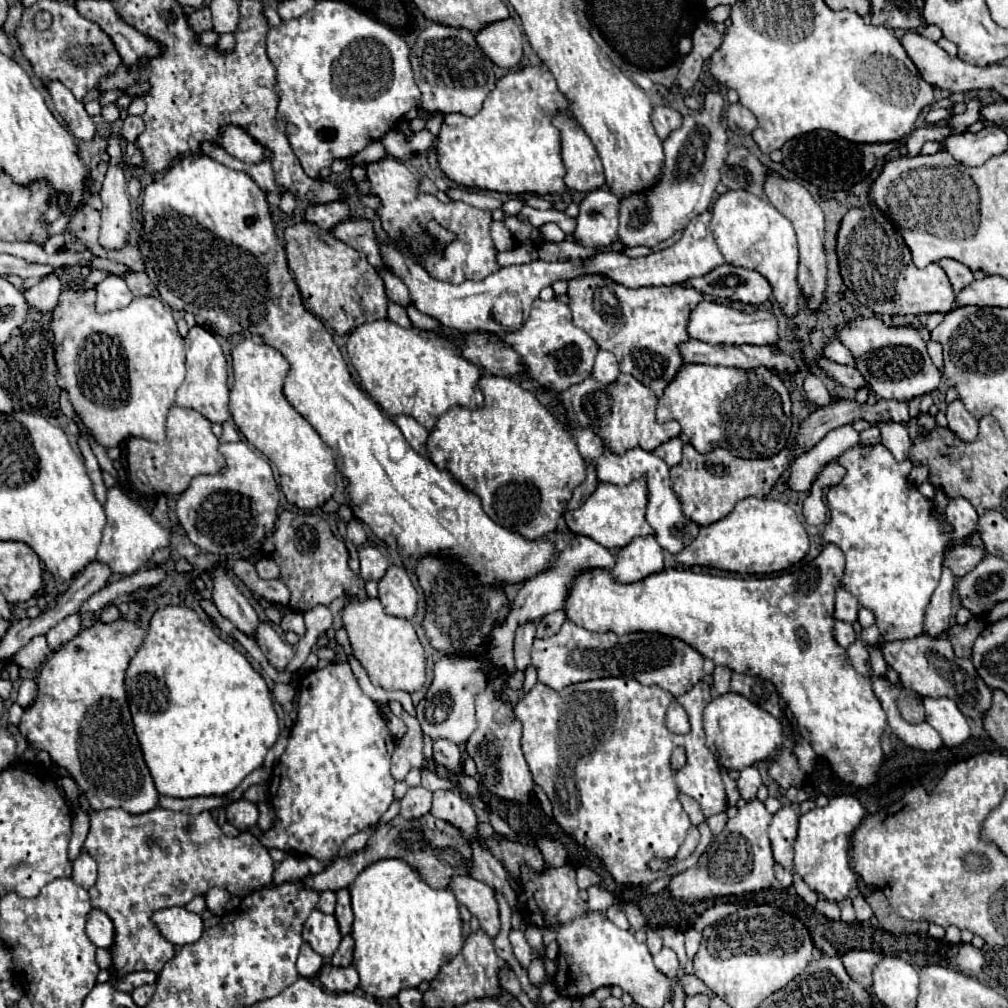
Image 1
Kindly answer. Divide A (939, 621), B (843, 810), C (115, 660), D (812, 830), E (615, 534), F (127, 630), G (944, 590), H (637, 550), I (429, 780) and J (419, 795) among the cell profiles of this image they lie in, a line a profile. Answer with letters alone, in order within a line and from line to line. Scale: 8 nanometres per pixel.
A G
B D
C F
E
H
I
J

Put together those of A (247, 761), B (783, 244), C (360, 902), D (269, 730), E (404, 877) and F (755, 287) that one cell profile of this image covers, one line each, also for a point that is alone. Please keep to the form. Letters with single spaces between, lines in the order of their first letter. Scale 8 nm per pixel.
A D
B
C E
F

